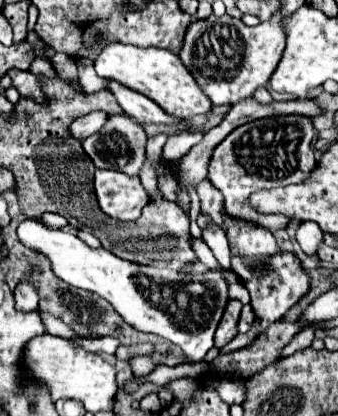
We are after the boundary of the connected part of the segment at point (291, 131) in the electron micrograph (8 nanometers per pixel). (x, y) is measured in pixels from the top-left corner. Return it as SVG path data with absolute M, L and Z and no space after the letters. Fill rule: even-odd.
M273 115L255 119L233 129L215 149L209 161L207 179L215 189L221 191L225 199L225 211L229 217L239 221L249 221L255 225L263 225L267 231L275 233L289 225L289 217L285 215L261 215L249 207L247 197L257 189L271 189L279 185L301 183L309 179L315 169L315 157L311 149L313 125L309 117L301 115Z

